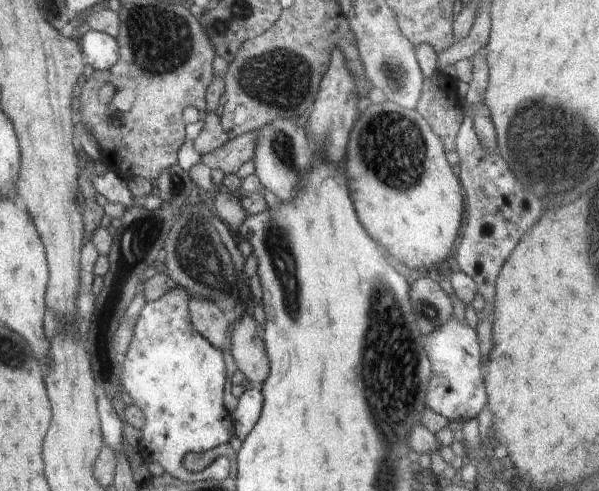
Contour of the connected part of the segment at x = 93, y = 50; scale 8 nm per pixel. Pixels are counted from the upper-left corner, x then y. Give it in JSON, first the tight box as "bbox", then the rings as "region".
{"bbox":[79,29,119,70],"region":[[[91,29],[79,41],[85,64],[94,70],[110,70],[118,62],[119,46],[109,34]]]}

